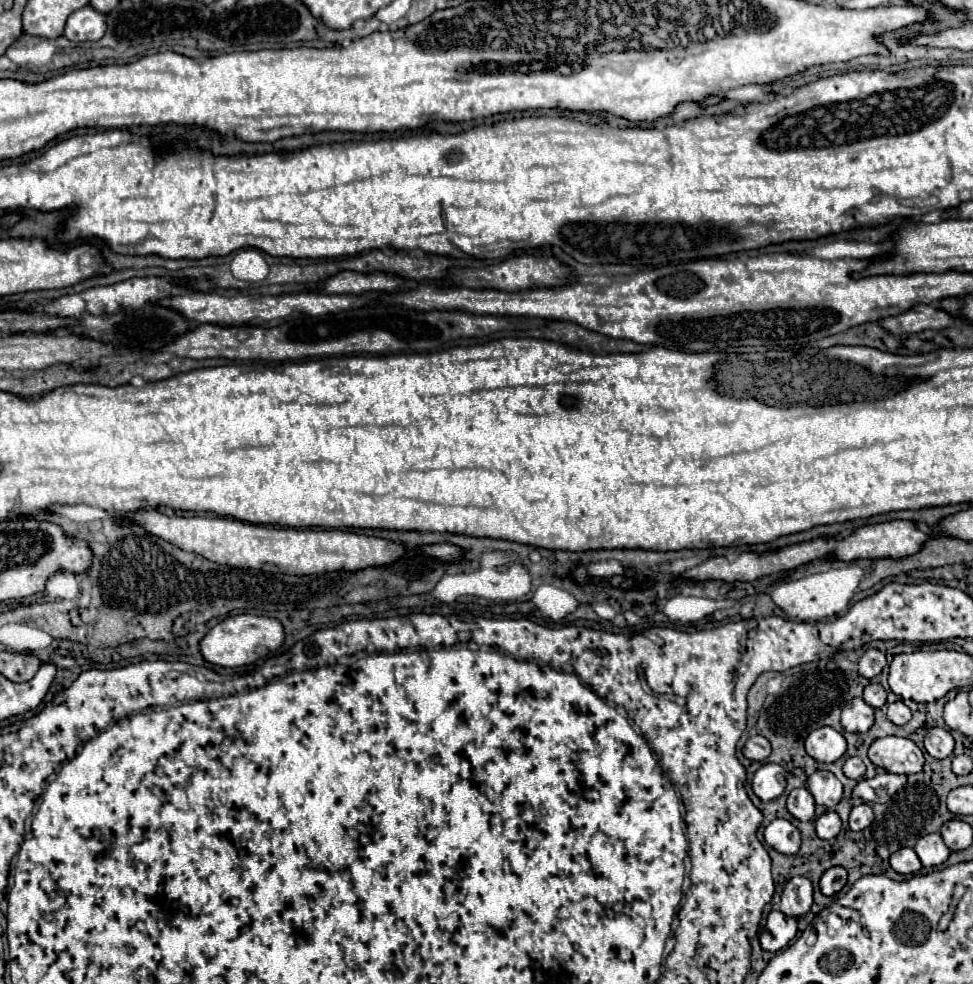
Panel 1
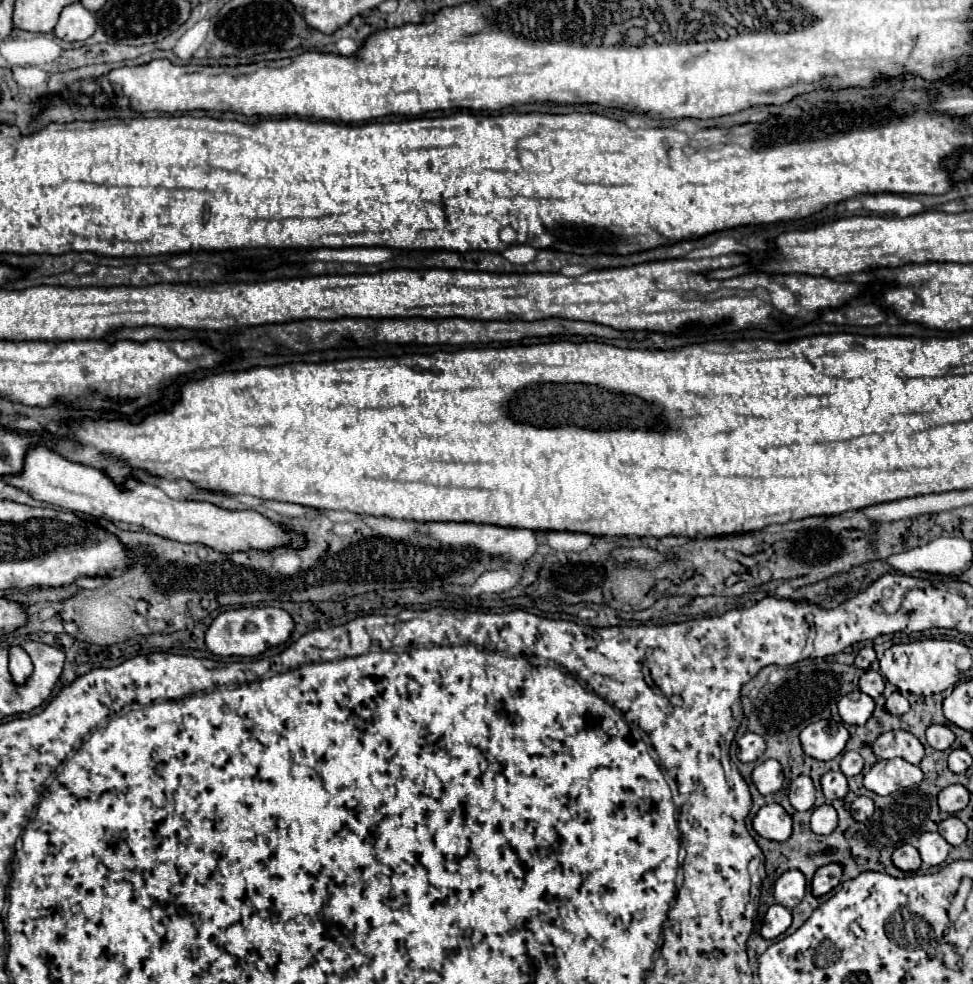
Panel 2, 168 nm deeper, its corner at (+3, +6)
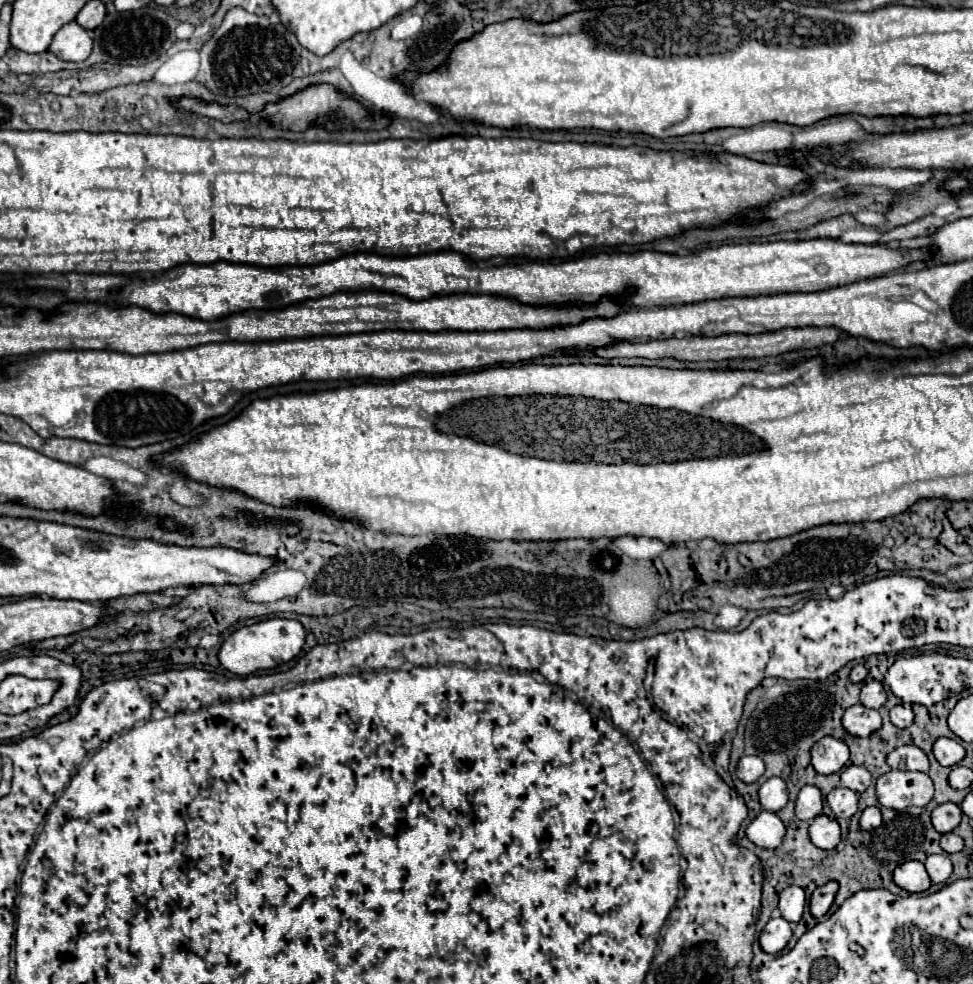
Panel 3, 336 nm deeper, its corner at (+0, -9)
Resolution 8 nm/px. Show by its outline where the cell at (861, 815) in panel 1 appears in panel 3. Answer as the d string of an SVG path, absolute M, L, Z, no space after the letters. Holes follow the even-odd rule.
M870 806L870 808L866 808L866 810L862 812L862 816L860 816L860 826L862 826L864 830L876 830L880 824L882 824L882 814L880 814L880 810L878 810L876 806Z

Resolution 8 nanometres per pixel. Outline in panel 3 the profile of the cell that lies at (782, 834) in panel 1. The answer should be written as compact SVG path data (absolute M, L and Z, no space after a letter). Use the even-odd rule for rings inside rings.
M762 810L746 828L748 840L764 848L778 848L782 844L784 834L786 834L786 828L782 820L774 812L766 812L766 810Z

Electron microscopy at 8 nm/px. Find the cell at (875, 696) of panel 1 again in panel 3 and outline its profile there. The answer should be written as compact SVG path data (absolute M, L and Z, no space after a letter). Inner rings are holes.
M868 680L860 692L860 702L866 708L880 708L886 704L886 690L882 682L878 680Z

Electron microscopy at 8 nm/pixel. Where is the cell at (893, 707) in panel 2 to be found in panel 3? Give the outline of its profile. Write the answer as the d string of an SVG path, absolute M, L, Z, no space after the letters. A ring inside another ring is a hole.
M900 704L900 706L894 706L894 708L890 710L890 720L892 720L892 724L898 726L898 728L908 728L908 726L914 722L914 712L912 712L910 706Z

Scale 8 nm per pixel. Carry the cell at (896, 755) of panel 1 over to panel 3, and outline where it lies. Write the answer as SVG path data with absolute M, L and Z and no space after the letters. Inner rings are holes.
M900 746L888 754L888 764L894 770L920 770L928 772L928 756L918 746Z

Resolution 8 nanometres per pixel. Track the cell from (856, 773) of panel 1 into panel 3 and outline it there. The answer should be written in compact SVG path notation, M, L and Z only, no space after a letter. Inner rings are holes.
M846 766L840 774L840 786L854 792L864 792L872 784L872 776L864 766Z

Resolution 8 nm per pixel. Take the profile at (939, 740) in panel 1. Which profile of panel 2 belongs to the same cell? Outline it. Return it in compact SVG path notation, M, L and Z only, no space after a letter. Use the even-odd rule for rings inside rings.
M931 725L931 727L927 729L927 743L929 743L933 749L939 749L939 751L949 749L949 747L953 745L953 741L955 741L955 735L953 735L953 731L951 731L949 727L945 727L945 725Z

